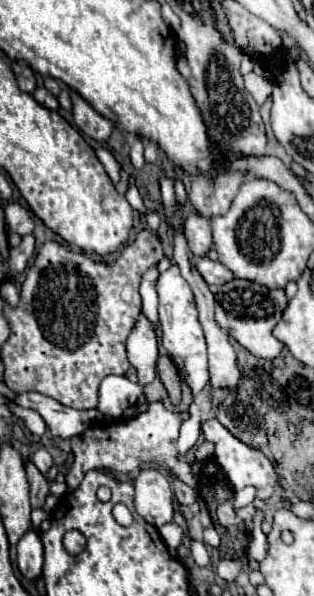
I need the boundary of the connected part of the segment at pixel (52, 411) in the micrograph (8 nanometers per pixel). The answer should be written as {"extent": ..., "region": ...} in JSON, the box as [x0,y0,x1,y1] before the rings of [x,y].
{"extent":[16,393,112,439],"region":[[[24,393],[24,395],[16,395],[16,403],[20,407],[28,407],[34,409],[42,415],[42,419],[46,421],[48,429],[66,439],[66,437],[74,437],[84,433],[84,429],[88,429],[88,425],[92,425],[92,421],[112,421],[112,417],[100,413],[98,409],[88,409],[88,411],[78,411],[66,405],[60,405],[58,401],[54,401],[48,395],[42,393]]]}

